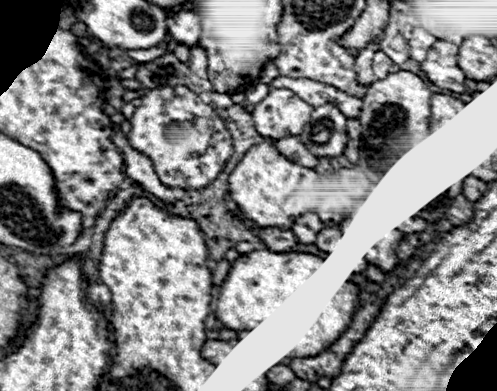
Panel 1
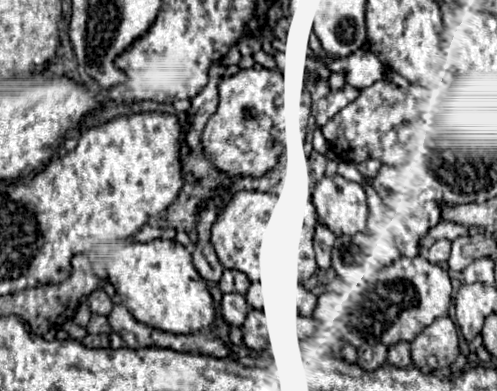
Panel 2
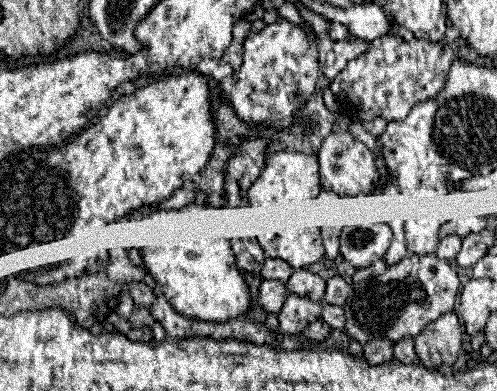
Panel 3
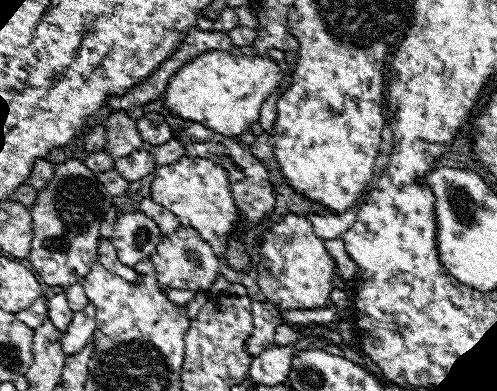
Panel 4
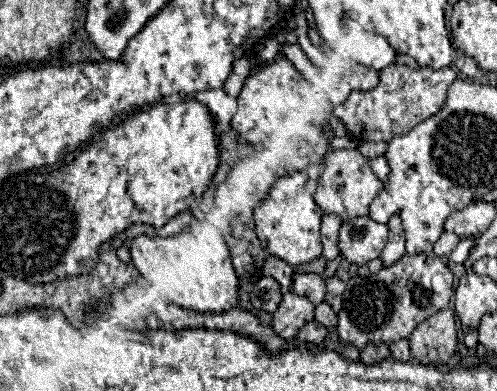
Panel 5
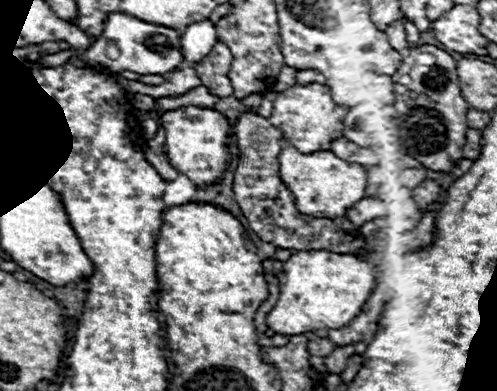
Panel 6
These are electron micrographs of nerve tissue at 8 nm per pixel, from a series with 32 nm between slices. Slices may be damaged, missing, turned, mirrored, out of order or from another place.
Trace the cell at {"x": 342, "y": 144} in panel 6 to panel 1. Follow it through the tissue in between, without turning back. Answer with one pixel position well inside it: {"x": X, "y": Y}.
{"x": 291, "y": 145}

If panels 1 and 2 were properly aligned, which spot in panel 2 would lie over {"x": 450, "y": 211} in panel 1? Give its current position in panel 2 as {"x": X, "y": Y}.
{"x": 364, "y": 346}

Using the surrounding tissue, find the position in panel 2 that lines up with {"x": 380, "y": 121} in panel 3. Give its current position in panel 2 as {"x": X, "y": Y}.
{"x": 374, "y": 163}

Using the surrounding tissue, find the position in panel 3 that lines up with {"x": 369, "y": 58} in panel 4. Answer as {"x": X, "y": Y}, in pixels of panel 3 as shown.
{"x": 71, "y": 158}

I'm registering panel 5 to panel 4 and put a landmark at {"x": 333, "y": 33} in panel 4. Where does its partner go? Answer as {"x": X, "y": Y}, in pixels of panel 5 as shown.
{"x": 70, "y": 227}

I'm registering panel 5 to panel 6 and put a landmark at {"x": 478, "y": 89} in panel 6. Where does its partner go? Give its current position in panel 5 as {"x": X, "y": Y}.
{"x": 429, "y": 340}

